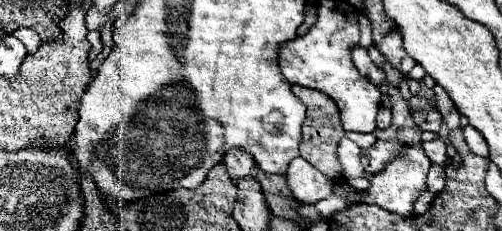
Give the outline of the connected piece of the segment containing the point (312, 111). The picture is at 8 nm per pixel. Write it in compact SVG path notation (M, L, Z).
M292 85L292 93L298 99L302 99L302 103L306 105L306 119L304 119L304 125L302 125L300 155L310 165L314 165L320 173L324 173L328 179L340 179L342 167L340 167L336 149L338 149L340 139L344 137L344 129L342 129L342 123L340 123L340 113L338 113L336 103L328 95L324 95L322 91L314 91L314 89L300 87L300 85Z

